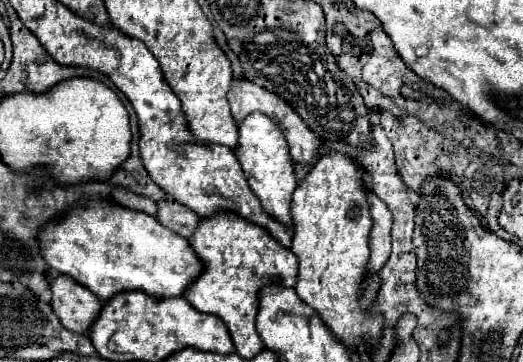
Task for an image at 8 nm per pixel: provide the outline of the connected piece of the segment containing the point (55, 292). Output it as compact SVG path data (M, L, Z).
M68 276L54 278L50 290L52 310L60 324L70 332L88 334L88 328L92 328L92 320L96 320L104 302Z

